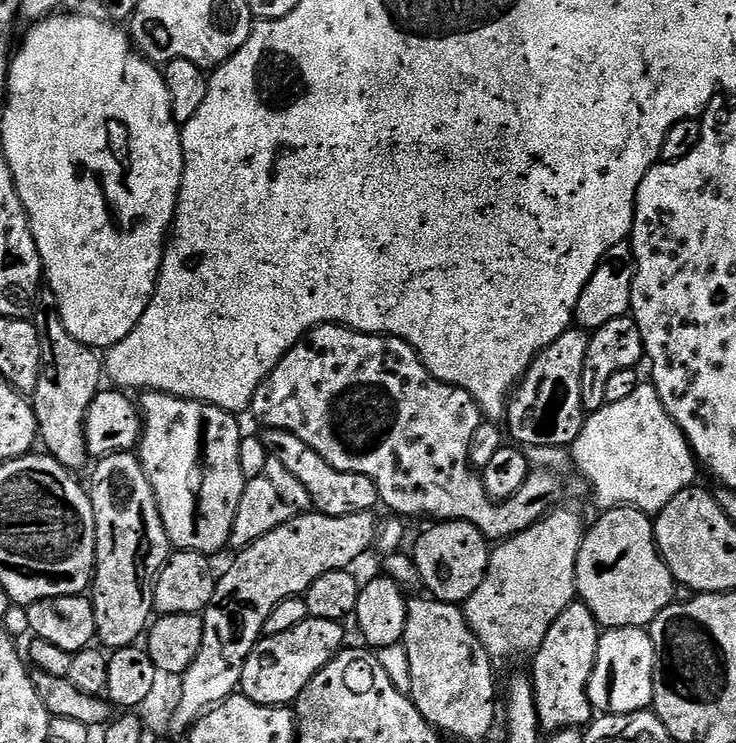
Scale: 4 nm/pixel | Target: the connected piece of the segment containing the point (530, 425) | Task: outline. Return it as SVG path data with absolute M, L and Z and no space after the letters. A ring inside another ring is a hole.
M573 326L562 334L546 350L542 350L532 360L528 372L516 385L508 402L506 413L506 430L517 445L525 449L562 448L567 449L582 434L582 426L586 419L584 402L582 400L582 368L586 362L589 333Z

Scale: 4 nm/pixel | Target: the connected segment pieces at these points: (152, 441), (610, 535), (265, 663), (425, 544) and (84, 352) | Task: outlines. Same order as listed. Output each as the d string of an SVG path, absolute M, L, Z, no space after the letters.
M165 392L143 393L138 403L144 417L144 436L138 445L138 455L150 478L156 495L156 505L169 541L185 552L213 554L229 547L238 502L242 502L245 478L238 462L238 446L242 439L240 424L231 412L223 412L203 400L184 400Z
M621 506L618 508L609 508L596 520L593 528L589 527L584 533L584 540L580 543L580 553L578 554L578 562L576 563L576 595L594 614L594 618L600 623L601 629L609 628L643 628L647 629L654 622L654 618L658 618L658 614L662 614L662 610L666 610L669 604L673 603L673 585L672 571L664 565L664 560L660 556L660 550L656 547L656 534L654 531L653 521L650 519L649 513L641 512L640 509L631 506Z
M308 617L293 630L263 637L244 660L239 687L241 695L250 698L256 705L291 705L309 684L310 678L345 647L344 627L341 621Z
M445 520L433 523L431 526L433 528L426 529L417 538L416 549L414 549L421 585L425 589L428 587L432 591L429 593L443 604L463 605L464 601L472 597L474 590L478 590L478 586L482 586L482 578L488 569L489 541L484 539L484 535L474 525L461 520Z
M40 310L34 316L40 335L42 363L38 386L31 393L30 403L36 415L38 440L41 445L48 447L45 448L47 455L53 456L69 472L80 474L90 464L84 423L90 410L90 402L94 402L97 392L102 388L102 360L97 349L78 342L78 338L74 338L74 334L66 330L62 314L58 310L51 311Z

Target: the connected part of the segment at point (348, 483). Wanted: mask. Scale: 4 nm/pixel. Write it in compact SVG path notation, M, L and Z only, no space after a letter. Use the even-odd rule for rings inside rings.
M264 428L259 433L259 438L266 446L269 457L282 462L282 466L286 466L286 470L290 470L290 474L294 474L294 478L298 478L298 482L302 482L302 486L306 486L312 499L312 508L321 512L322 515L362 514L373 511L380 504L378 490L374 486L374 482L370 478L366 478L366 474L334 470L334 466L330 466L330 462L326 462L326 458L322 458L322 454L310 450L310 446L306 446L306 442L302 442L302 438L298 438L298 434L290 434L286 430L277 428Z

